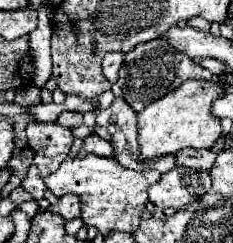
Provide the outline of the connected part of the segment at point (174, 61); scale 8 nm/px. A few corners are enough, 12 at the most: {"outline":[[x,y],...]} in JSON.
{"outline":[[166,39],[126,53],[118,85],[134,111],[212,73]]}

